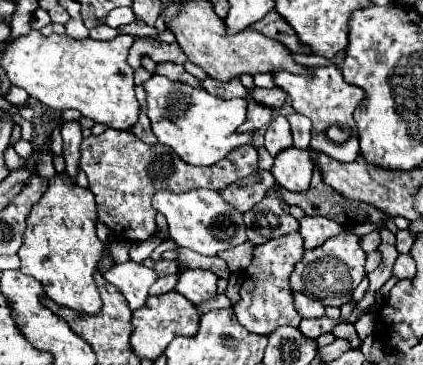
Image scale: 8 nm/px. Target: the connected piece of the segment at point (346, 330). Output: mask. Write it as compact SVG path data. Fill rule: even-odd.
M338 324L332 332L334 332L336 338L344 338L344 340L348 340L348 342L350 342L350 348L360 348L360 344L362 344L362 340L358 338L356 328L354 328L352 324Z

